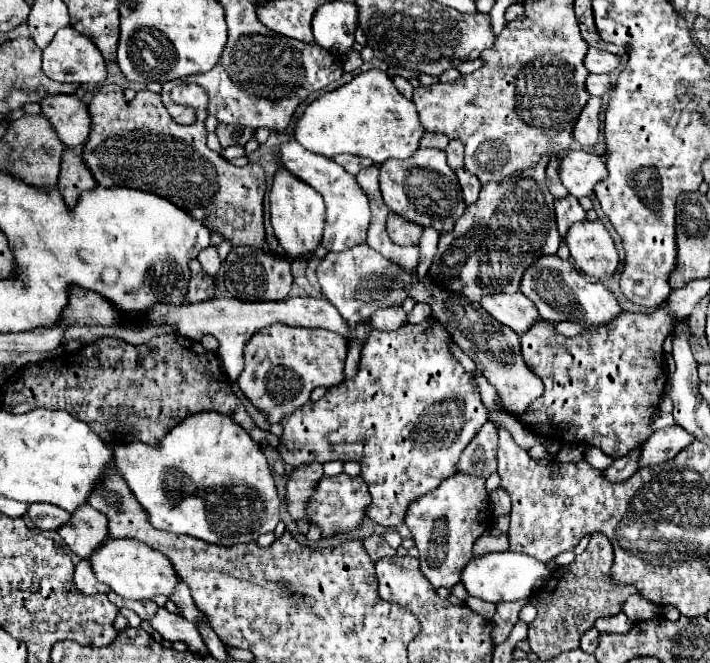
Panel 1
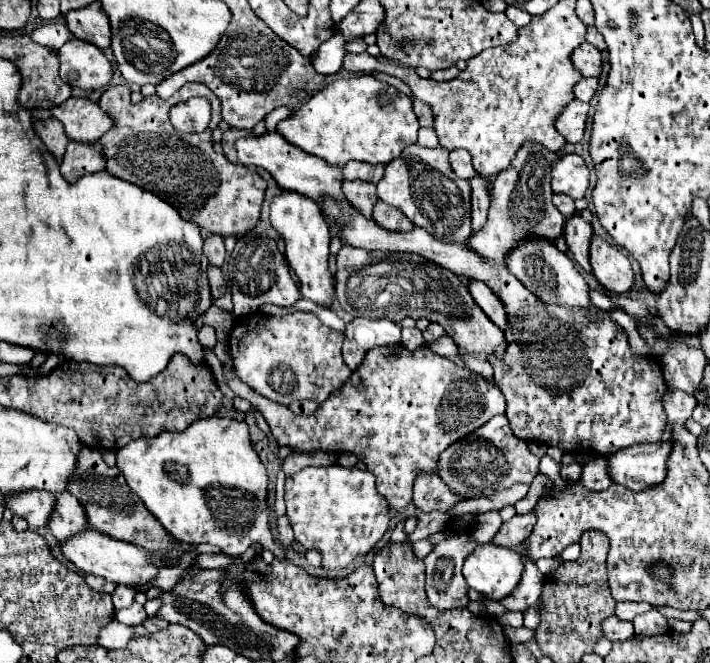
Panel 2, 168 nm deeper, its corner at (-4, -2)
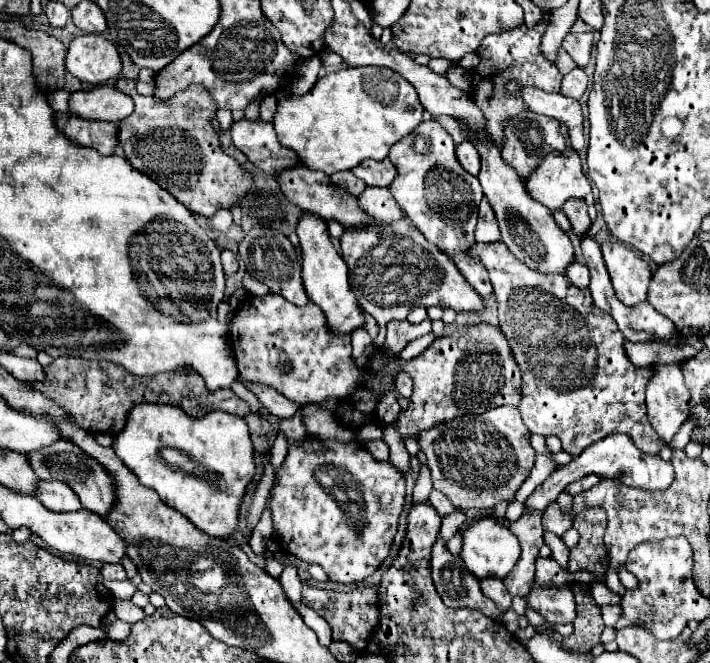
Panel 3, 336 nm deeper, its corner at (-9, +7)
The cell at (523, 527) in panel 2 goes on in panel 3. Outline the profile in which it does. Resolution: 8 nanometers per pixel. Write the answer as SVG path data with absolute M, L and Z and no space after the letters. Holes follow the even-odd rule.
M606 436L600 442L595 442L592 446L584 448L584 452L580 456L576 456L570 464L556 466L556 472L542 486L538 486L534 490L534 494L528 496L526 508L532 512L534 510L540 510L540 512L546 510L546 506L556 502L560 492L570 482L576 482L588 474L598 474L600 478L618 478L620 482L624 482L632 488L642 488L642 490L664 490L674 480L674 468L670 462L662 460L660 456L644 454L642 450L638 450L634 446L632 440L628 440L628 436Z

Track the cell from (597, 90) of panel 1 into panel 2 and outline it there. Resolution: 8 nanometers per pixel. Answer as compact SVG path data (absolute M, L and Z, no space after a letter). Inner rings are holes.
M579 79L579 81L573 85L573 95L575 95L575 99L579 99L579 101L589 101L589 99L595 95L597 87L599 87L599 81L597 81L597 79Z

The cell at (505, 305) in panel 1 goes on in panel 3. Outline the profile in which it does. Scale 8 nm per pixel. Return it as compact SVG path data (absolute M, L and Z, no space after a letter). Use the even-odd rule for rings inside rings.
M422 122L404 140L390 148L390 160L396 164L396 180L390 184L390 192L412 224L426 236L428 242L448 254L470 286L482 296L492 296L492 284L488 272L478 260L468 256L468 246L474 242L474 226L478 218L478 204L482 200L482 188L476 176L464 172L456 154L452 136L436 122Z

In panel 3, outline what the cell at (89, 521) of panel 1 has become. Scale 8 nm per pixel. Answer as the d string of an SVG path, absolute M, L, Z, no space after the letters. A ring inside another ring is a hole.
M42 480L36 490L36 498L46 508L52 508L52 512L76 512L82 508L76 492L68 484L56 480Z

